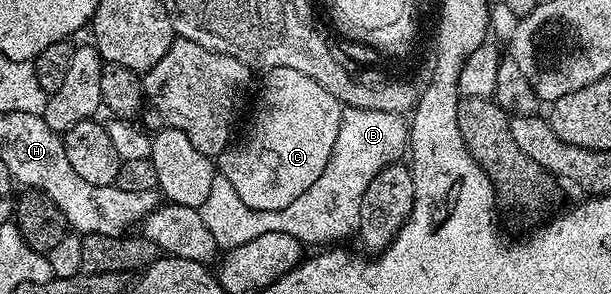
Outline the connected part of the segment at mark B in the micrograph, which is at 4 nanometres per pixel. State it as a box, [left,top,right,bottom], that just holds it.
[199,108,409,250]

